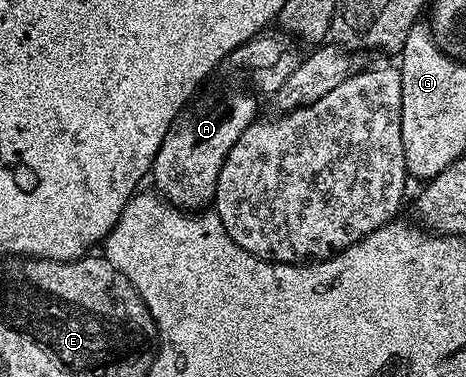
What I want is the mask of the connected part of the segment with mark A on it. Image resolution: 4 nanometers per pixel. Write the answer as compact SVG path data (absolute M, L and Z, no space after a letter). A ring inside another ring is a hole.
M228 90L225 94L212 94L209 98L197 97L170 124L170 132L166 132L166 140L162 140L150 171L159 197L169 206L200 212L213 205L218 176L230 148L238 144L238 136L242 136L242 132L246 132L251 122L258 118L257 95L244 90Z

